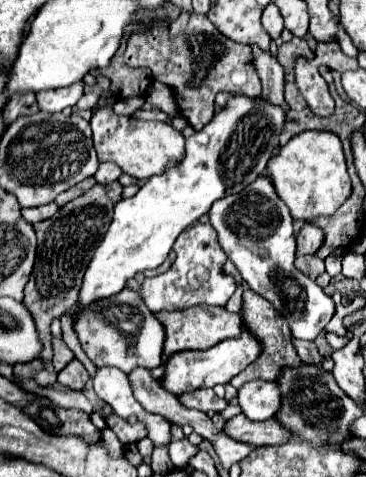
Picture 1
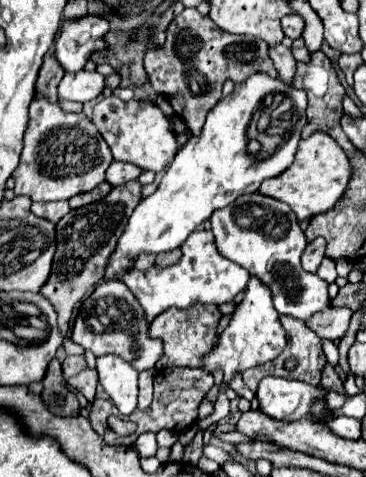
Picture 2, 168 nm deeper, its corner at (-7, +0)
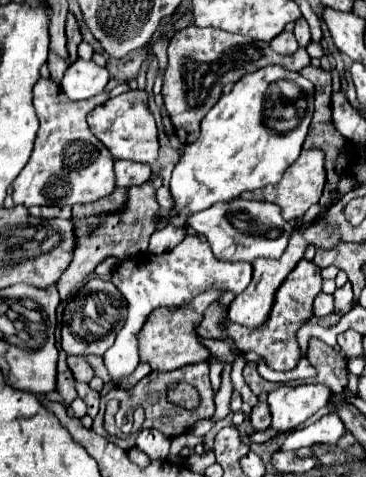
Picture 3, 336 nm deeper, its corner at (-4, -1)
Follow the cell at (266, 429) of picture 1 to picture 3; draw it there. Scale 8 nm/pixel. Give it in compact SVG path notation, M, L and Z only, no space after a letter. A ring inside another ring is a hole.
M267 402L255 404L255 406L253 406L253 412L251 412L251 416L249 416L249 420L251 420L251 426L253 426L255 432L267 430L267 428L271 426L271 414L269 414Z

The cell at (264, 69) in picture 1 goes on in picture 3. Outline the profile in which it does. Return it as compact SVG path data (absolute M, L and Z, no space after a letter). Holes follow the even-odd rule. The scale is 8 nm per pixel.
M281 32L277 38L273 38L271 48L277 50L279 54L293 54L299 48L299 44L291 32Z

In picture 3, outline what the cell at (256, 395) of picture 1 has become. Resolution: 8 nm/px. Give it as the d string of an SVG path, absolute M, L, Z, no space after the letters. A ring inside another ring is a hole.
M321 384L279 386L267 394L267 404L273 416L273 428L283 432L301 426L317 410L327 406L331 392Z

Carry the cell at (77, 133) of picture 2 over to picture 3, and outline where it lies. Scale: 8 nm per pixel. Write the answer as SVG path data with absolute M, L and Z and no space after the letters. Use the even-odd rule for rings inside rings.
M39 78L33 88L33 108L39 118L39 132L35 138L33 154L25 168L19 172L19 176L13 180L13 202L23 206L73 206L77 202L93 202L113 192L115 188L115 176L113 176L113 156L109 150L91 134L85 116L99 104L103 104L109 98L107 92L101 92L99 96L91 100L73 102L69 100L57 84L53 84L49 78ZM51 180L61 180L63 184L69 184L67 190L63 190L63 196L57 198L57 188L51 186ZM51 186L49 194L43 194L43 190Z

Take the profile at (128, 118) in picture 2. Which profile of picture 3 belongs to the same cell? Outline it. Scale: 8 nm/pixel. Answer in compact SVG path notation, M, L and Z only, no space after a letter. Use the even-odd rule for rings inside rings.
M129 90L117 98L109 98L105 104L93 108L87 116L91 132L107 146L117 160L135 160L143 164L155 164L159 156L159 134L155 118L147 106L145 90Z

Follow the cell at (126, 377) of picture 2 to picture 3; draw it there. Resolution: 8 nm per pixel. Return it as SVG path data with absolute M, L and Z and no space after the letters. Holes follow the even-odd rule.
M189 232L181 244L177 244L173 250L163 254L151 254L143 252L133 258L123 260L117 270L111 276L113 284L119 288L119 292L125 296L129 304L129 318L121 332L117 334L115 344L103 354L105 368L111 376L111 382L119 386L119 382L133 374L137 368L139 354L137 354L137 334L141 332L143 324L147 322L149 314L159 306L183 306L189 304L197 294L205 290L225 290L239 294L243 292L251 282L251 264L249 262L221 262L213 256L207 240L203 240L199 234Z

